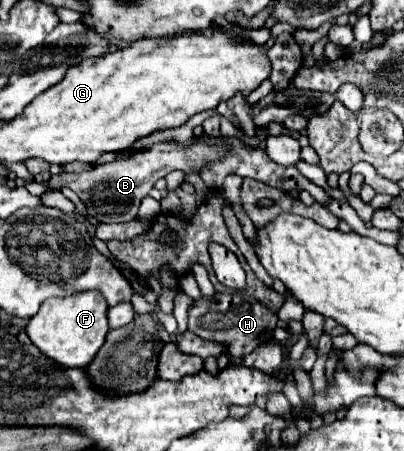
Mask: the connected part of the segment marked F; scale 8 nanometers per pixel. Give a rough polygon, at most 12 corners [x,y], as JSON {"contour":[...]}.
{"contour":[[95,290],[49,298],[25,332],[47,358],[85,368],[109,332]]}

